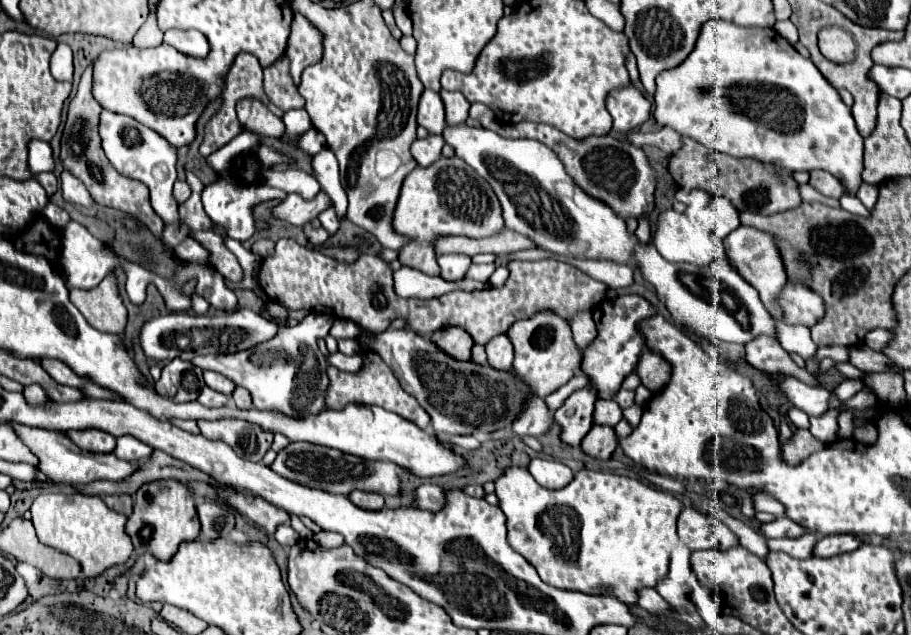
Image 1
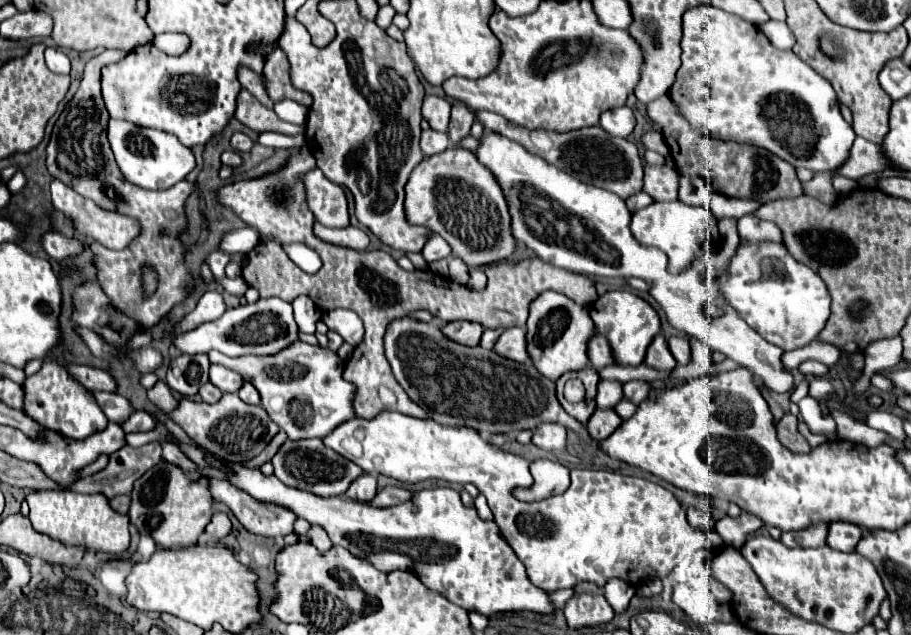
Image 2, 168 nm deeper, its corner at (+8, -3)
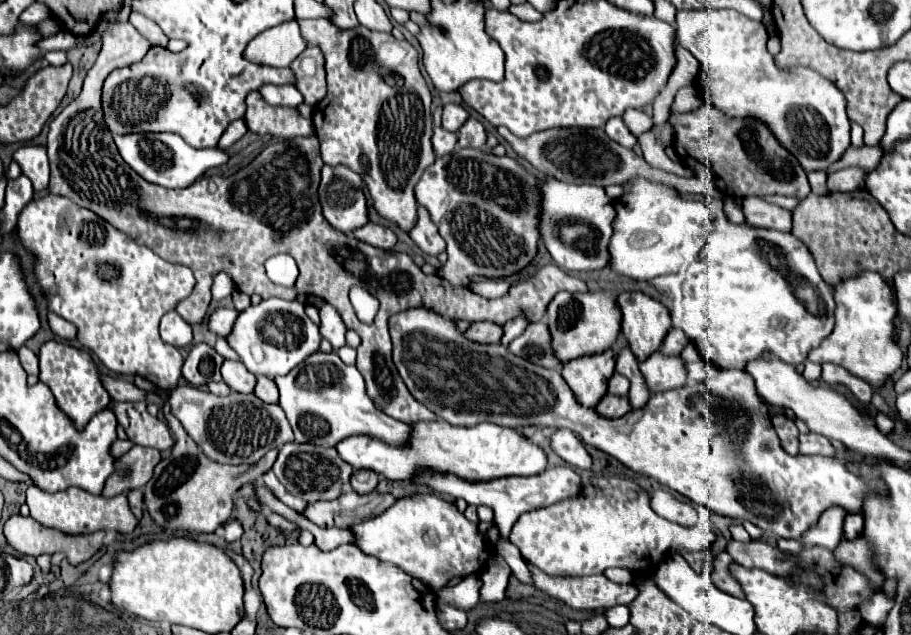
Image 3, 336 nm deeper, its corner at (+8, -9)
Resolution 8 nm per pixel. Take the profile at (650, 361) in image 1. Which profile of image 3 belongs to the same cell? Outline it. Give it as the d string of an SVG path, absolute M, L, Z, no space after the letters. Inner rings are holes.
M673 328L673 330L669 330L669 334L665 336L659 352L661 352L661 354L681 354L681 350L685 348L687 342L689 342L689 340L687 340L687 336L683 334L683 330Z

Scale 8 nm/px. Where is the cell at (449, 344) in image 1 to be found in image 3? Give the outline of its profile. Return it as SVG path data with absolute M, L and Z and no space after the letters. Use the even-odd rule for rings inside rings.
M473 322L467 332L465 332L465 338L473 340L473 342L479 342L479 344L499 344L501 340L501 326L493 324L493 322Z

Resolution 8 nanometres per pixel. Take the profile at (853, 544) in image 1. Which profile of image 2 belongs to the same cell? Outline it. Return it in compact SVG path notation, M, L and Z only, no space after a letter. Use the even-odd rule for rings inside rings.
M837 520L829 524L827 544L839 552L853 552L861 536L863 536L863 530L857 524L847 524L847 522Z

